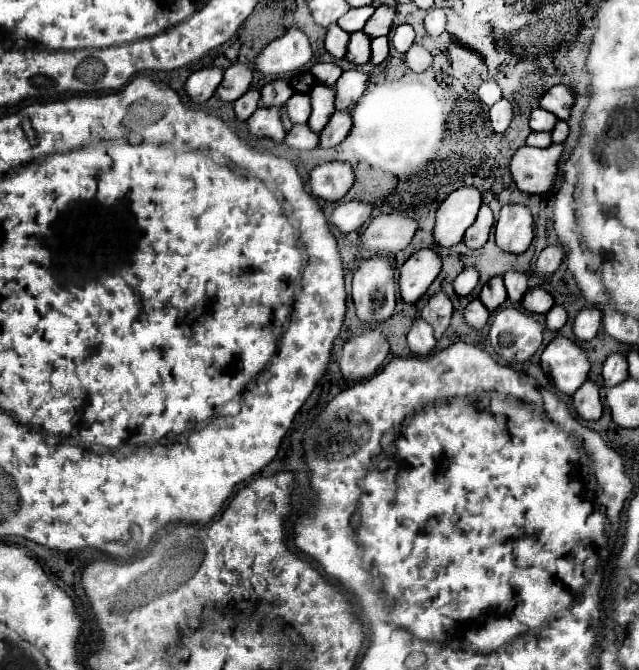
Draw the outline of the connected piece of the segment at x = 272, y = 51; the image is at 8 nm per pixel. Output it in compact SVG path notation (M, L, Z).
M288 28L280 38L272 40L256 58L256 68L264 74L286 76L302 68L312 58L308 36L300 28Z

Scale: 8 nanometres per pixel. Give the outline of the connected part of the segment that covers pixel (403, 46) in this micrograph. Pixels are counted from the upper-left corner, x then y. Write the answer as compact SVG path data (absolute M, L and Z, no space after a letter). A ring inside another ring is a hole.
M402 24L402 26L396 26L394 28L394 36L392 36L392 44L398 52L406 52L412 44L414 44L414 38L416 38L416 32L412 26L408 24Z

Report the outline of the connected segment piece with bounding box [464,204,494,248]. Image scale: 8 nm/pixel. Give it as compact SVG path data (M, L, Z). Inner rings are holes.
M482 204L480 212L478 212L478 218L474 220L474 224L464 234L466 246L468 248L480 248L480 246L484 246L486 240L488 240L488 234L490 234L492 224L494 224L494 216L492 216L490 206Z

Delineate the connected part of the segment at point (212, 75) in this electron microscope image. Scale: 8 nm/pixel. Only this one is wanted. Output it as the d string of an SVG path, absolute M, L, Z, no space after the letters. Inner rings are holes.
M214 66L202 68L194 74L190 74L190 78L186 80L186 94L190 96L192 102L204 104L210 96L214 96L220 82L222 82L220 68L214 68Z

